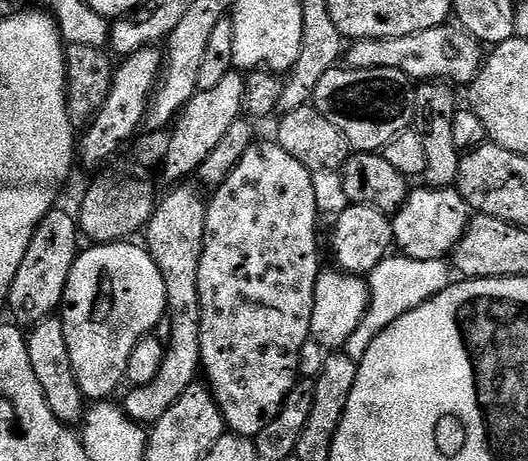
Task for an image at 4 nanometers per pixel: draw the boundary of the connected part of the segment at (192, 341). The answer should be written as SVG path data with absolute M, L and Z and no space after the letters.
M184 183L173 189L176 189L173 193L168 193L165 197L163 194L157 200L156 209L152 212L152 218L148 220L146 226L148 254L154 259L158 271L162 273L162 283L166 283L168 337L166 336L162 367L158 367L158 375L154 375L154 379L150 379L150 383L129 388L129 393L125 395L124 401L122 400L122 408L126 416L143 427L151 427L158 419L162 419L162 415L166 415L166 411L170 411L170 407L174 407L174 403L178 403L178 399L182 399L184 392L190 386L197 384L198 374L201 372L202 303L198 295L198 263L202 263L208 206L205 198L200 198L201 190L199 188L191 189L188 183Z

